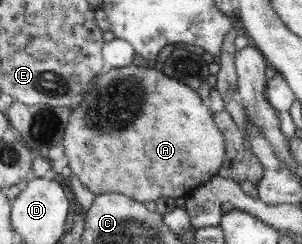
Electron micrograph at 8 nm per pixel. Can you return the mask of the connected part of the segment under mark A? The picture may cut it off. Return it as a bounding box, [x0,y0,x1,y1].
[61,66,224,203]

